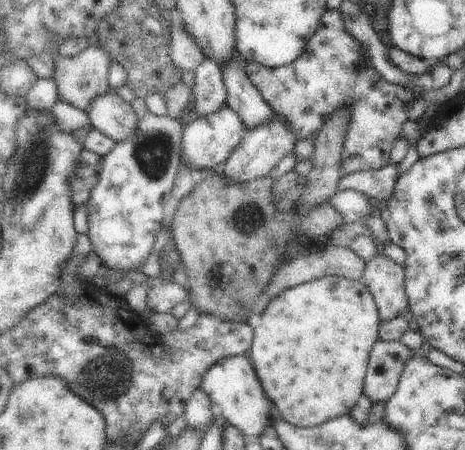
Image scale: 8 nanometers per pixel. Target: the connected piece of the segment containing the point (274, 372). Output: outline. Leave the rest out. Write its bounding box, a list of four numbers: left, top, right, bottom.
[251,276,381,427]

